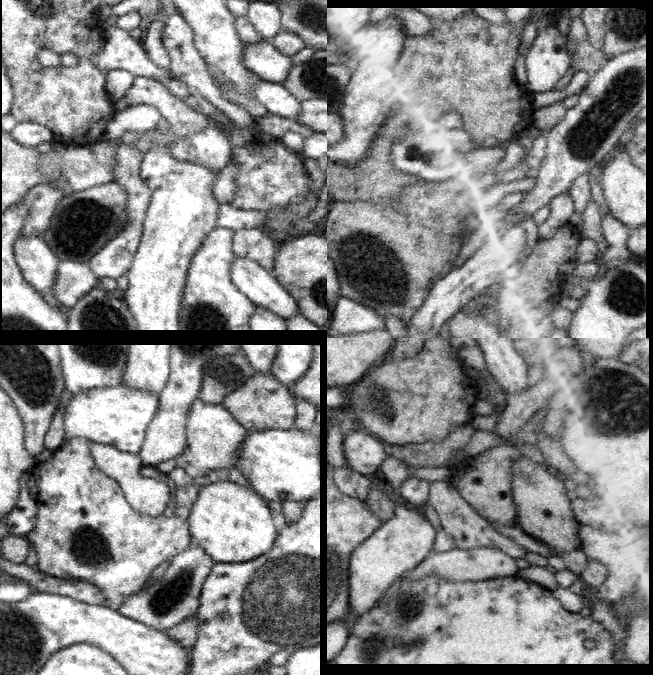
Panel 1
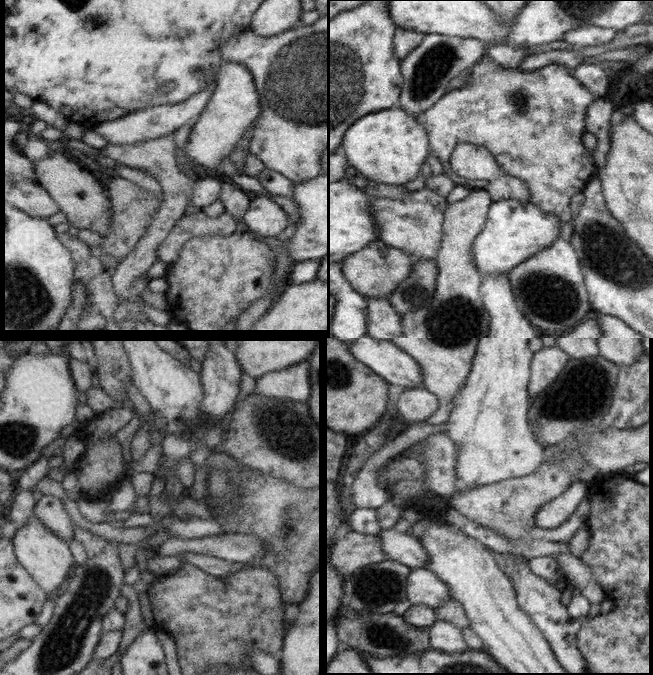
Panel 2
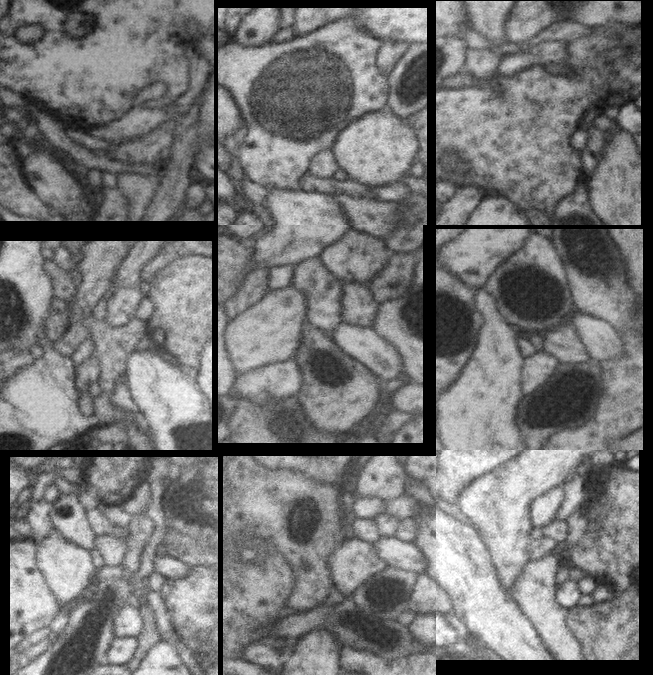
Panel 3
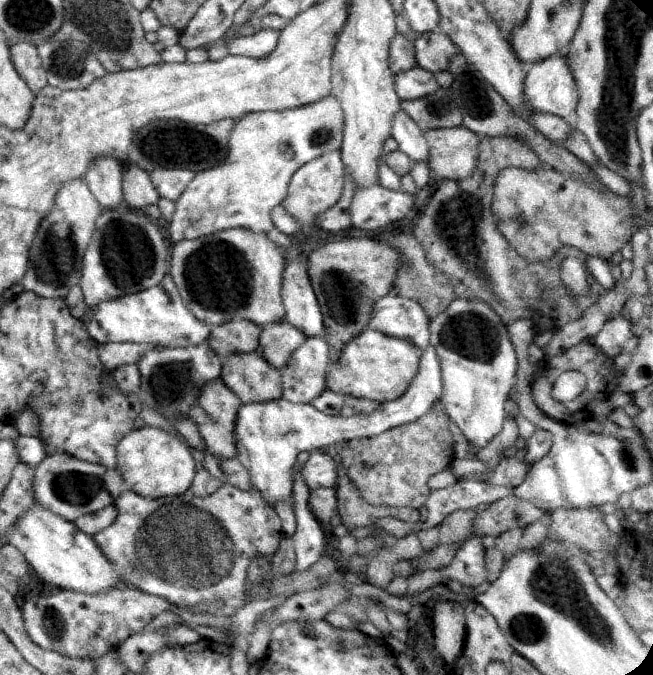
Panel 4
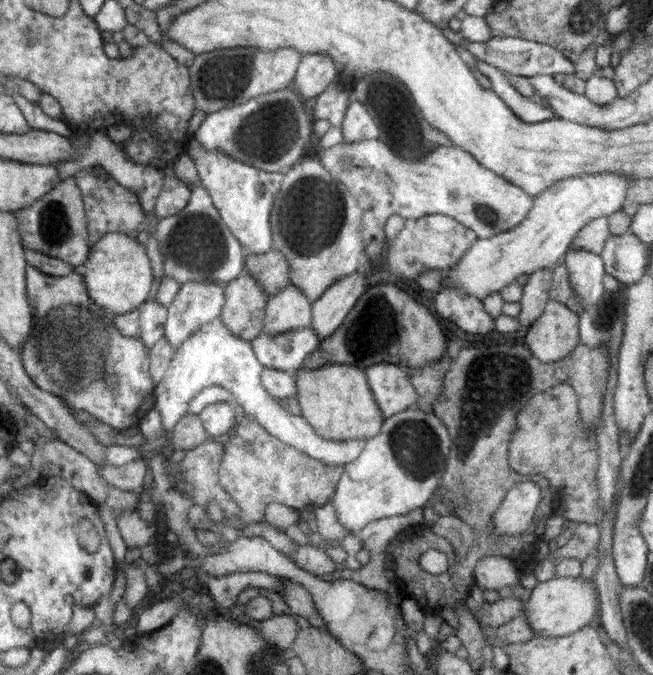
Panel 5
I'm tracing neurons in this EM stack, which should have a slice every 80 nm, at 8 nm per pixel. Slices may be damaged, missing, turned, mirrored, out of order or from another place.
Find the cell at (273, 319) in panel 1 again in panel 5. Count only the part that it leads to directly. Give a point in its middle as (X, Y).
(289, 308)

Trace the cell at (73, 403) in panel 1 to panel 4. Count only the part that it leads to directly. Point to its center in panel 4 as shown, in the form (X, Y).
(157, 314)

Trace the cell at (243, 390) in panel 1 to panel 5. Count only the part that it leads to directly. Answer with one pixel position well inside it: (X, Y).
(246, 305)

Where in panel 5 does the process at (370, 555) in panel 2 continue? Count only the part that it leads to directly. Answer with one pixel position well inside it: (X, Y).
(552, 335)

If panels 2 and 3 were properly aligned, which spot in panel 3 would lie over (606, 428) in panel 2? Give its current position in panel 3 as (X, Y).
(600, 434)

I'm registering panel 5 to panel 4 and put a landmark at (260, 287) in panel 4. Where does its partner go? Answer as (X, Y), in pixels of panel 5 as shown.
(328, 254)

